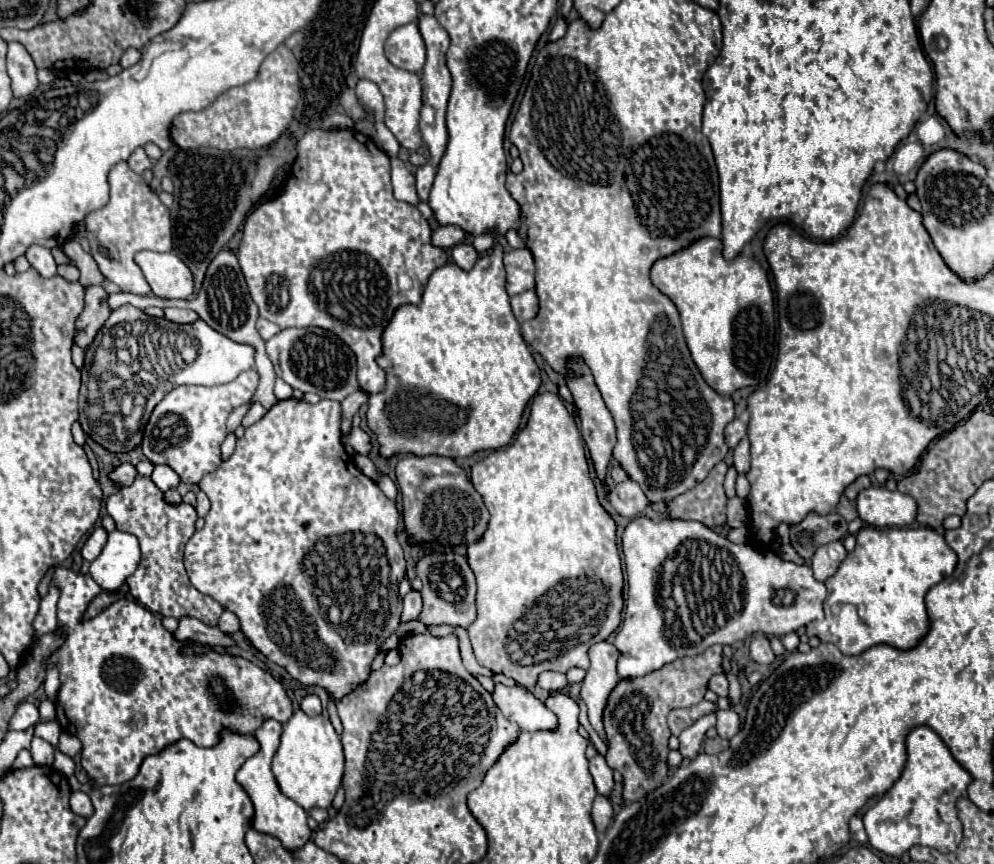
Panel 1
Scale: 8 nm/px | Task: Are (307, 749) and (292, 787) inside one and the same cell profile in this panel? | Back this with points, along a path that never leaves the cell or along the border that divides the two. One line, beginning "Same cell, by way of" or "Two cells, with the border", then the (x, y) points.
Same cell, by way of (296, 759), (299, 782)

